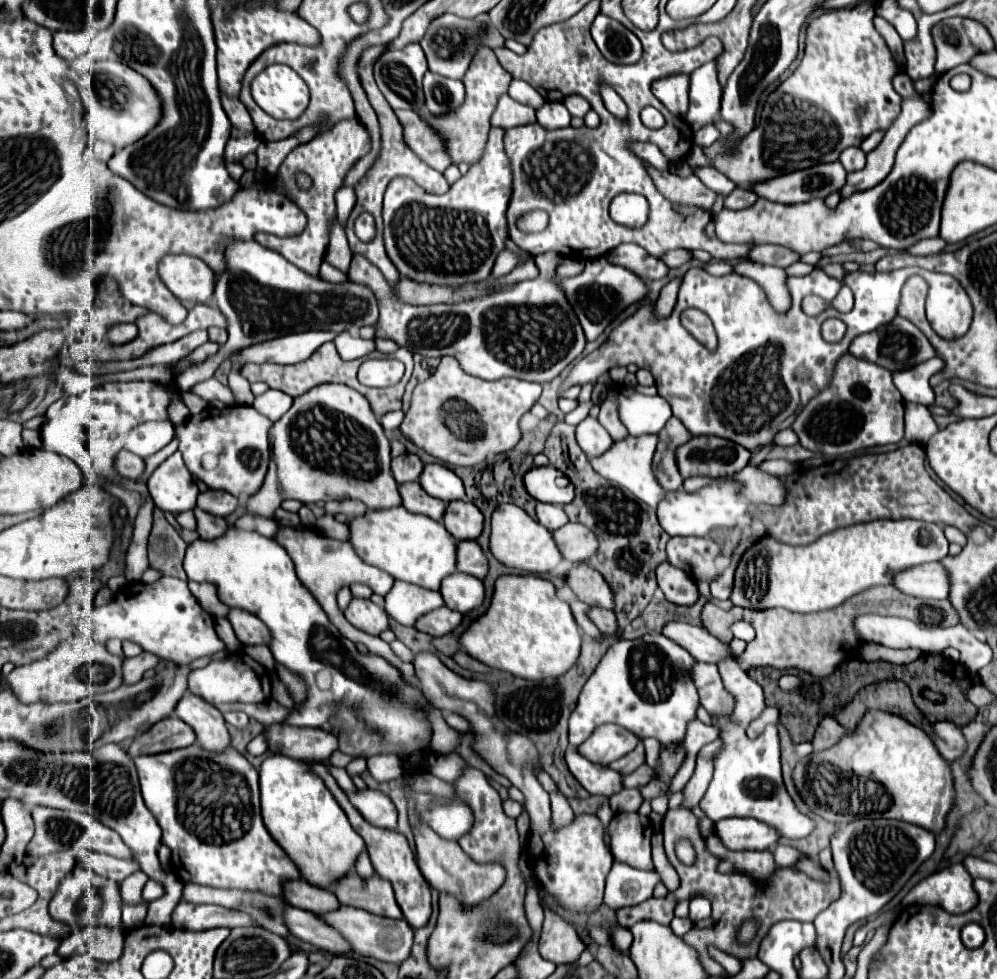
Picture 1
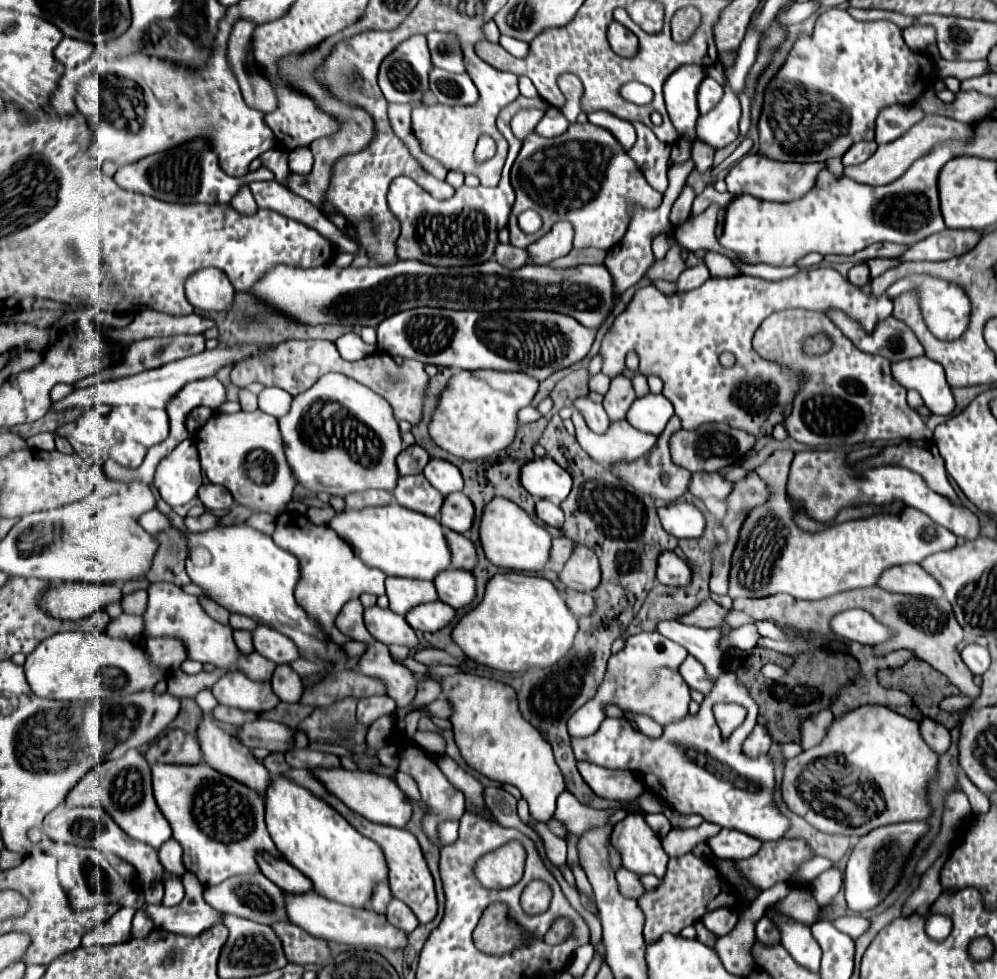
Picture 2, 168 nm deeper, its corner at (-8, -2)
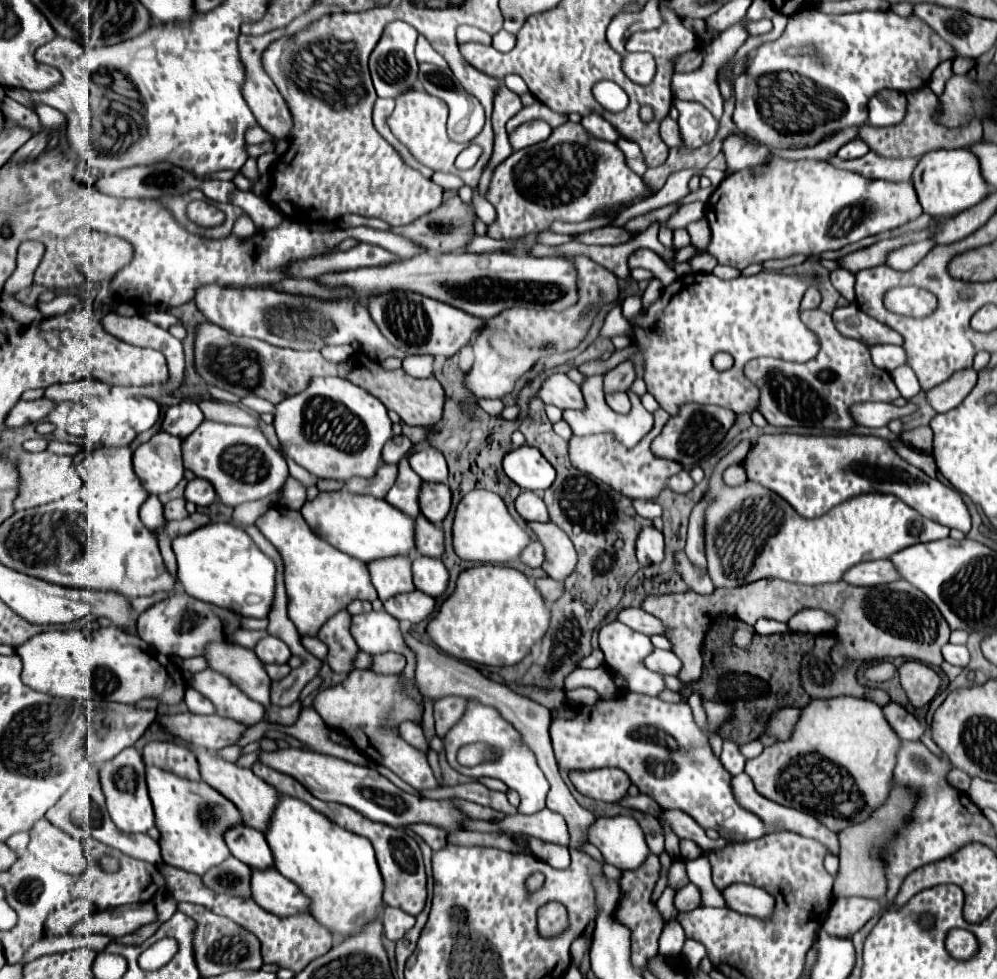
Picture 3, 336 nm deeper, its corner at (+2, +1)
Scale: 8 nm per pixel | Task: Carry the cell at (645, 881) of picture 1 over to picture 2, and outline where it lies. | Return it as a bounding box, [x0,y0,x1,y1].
[617,866,645,898]

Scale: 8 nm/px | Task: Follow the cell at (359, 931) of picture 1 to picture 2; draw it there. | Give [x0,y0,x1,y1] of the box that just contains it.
[287,892,407,948]

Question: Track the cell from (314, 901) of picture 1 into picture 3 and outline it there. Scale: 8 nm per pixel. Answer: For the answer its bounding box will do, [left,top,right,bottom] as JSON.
[225,827,275,869]

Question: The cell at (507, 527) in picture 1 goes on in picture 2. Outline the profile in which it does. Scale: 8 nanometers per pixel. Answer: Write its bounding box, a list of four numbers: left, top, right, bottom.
[479,498,551,572]

